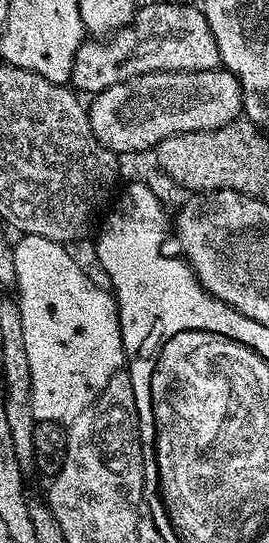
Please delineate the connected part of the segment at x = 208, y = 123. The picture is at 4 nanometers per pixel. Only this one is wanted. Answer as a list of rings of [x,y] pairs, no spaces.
[[[225,69],[216,71],[153,71],[112,85],[93,96],[88,103],[92,133],[108,151],[157,148],[162,139],[193,131],[215,131],[242,115],[242,90],[237,77]]]

